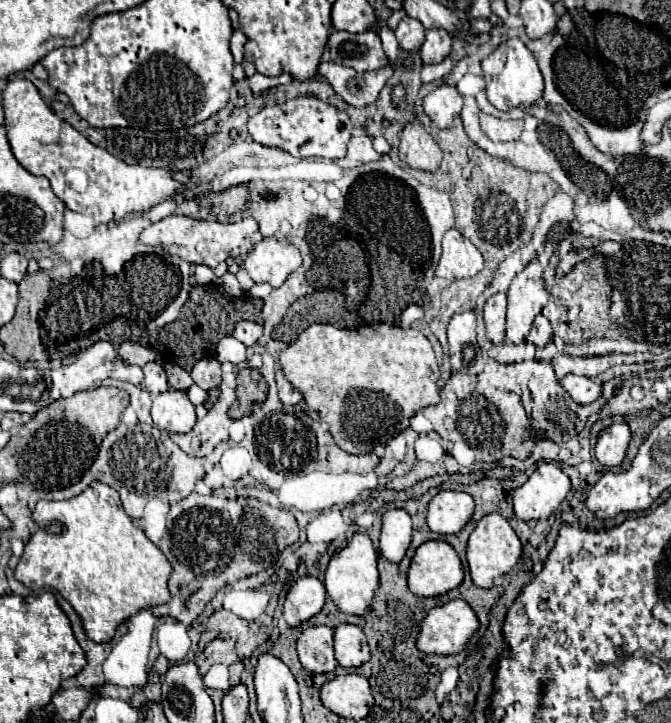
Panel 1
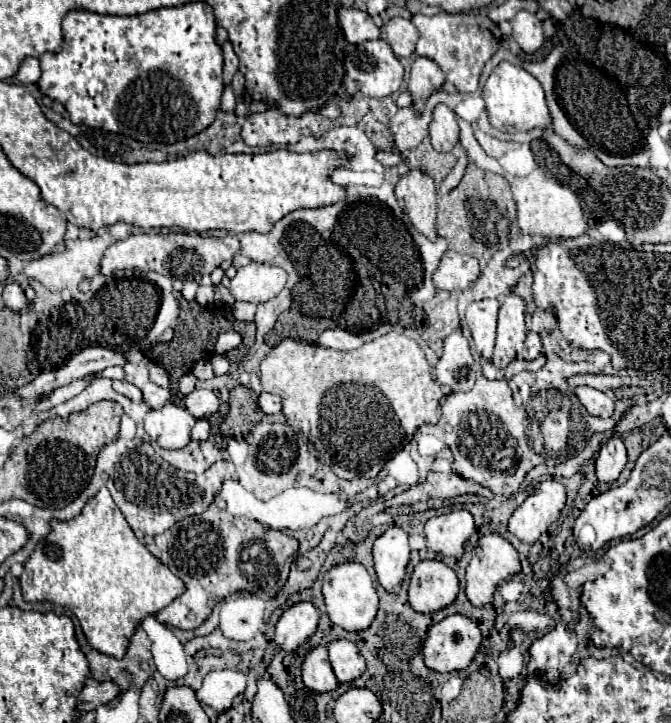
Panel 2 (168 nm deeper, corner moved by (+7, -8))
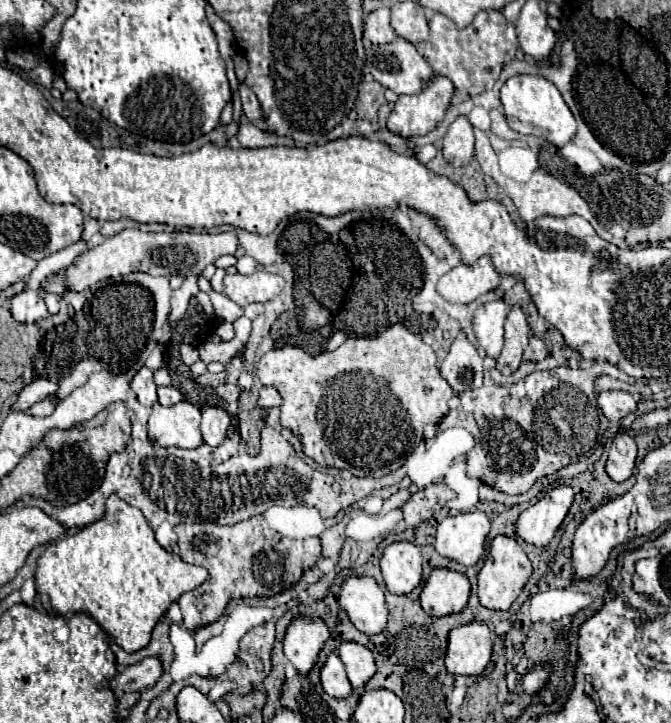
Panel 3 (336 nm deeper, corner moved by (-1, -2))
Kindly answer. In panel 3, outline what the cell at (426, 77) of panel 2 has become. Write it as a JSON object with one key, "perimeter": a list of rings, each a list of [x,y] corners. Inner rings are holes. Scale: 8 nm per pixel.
{"perimeter":[[[434,77],[418,95],[400,95],[386,127],[402,137],[428,135],[444,119],[454,85],[448,77]]]}

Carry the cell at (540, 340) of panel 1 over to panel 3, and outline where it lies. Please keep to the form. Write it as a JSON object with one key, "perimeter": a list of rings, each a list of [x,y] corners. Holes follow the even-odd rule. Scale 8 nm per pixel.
{"perimeter":[[[532,337],[530,343],[528,343],[528,347],[524,349],[524,359],[526,361],[542,361],[546,355],[548,355],[548,349],[546,349],[544,341]]]}

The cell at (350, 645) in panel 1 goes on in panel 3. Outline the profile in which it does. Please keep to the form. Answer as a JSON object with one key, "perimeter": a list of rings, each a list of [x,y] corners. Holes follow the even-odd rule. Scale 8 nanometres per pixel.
{"perimeter":[[[342,643],[338,647],[338,657],[346,667],[348,679],[354,689],[362,689],[372,675],[376,673],[374,665],[374,655],[368,647],[358,645],[358,643]]]}

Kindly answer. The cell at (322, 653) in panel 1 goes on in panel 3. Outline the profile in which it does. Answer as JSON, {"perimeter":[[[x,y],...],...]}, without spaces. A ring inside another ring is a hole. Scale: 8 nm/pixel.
{"perimeter":[[[332,653],[326,661],[326,665],[322,667],[320,681],[322,681],[324,691],[336,699],[346,699],[352,693],[352,685],[346,677],[346,669],[336,653]]]}

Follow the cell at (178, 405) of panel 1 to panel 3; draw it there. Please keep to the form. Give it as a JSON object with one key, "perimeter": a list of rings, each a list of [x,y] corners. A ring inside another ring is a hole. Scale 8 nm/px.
{"perimeter":[[[180,401],[172,407],[162,407],[156,403],[150,413],[148,437],[160,447],[182,447],[196,449],[200,447],[200,411],[188,401]]]}

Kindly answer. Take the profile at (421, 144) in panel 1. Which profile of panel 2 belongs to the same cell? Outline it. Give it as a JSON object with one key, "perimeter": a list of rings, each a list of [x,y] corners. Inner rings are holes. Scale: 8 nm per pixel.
{"perimeter":[[[410,169],[396,183],[396,197],[400,207],[412,219],[412,225],[436,239],[436,183],[422,169]]]}

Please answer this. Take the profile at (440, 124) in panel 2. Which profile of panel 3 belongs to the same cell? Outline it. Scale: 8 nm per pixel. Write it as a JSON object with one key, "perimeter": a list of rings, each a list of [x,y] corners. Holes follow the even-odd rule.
{"perimeter":[[[458,117],[444,137],[444,159],[452,167],[464,167],[474,157],[474,133],[466,117]]]}

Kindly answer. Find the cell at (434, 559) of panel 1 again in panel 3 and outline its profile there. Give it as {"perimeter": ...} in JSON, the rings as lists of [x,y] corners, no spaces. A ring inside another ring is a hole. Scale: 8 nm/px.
{"perimeter":[[[434,569],[420,593],[420,605],[430,617],[460,613],[470,597],[466,575],[450,569]]]}

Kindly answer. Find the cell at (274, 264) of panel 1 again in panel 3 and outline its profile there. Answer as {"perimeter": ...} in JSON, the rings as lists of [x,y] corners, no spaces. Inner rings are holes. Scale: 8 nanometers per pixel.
{"perimeter":[[[256,271],[252,275],[226,275],[224,277],[224,291],[228,299],[246,307],[250,303],[266,303],[274,299],[284,287],[284,279],[280,275],[268,271]]]}

